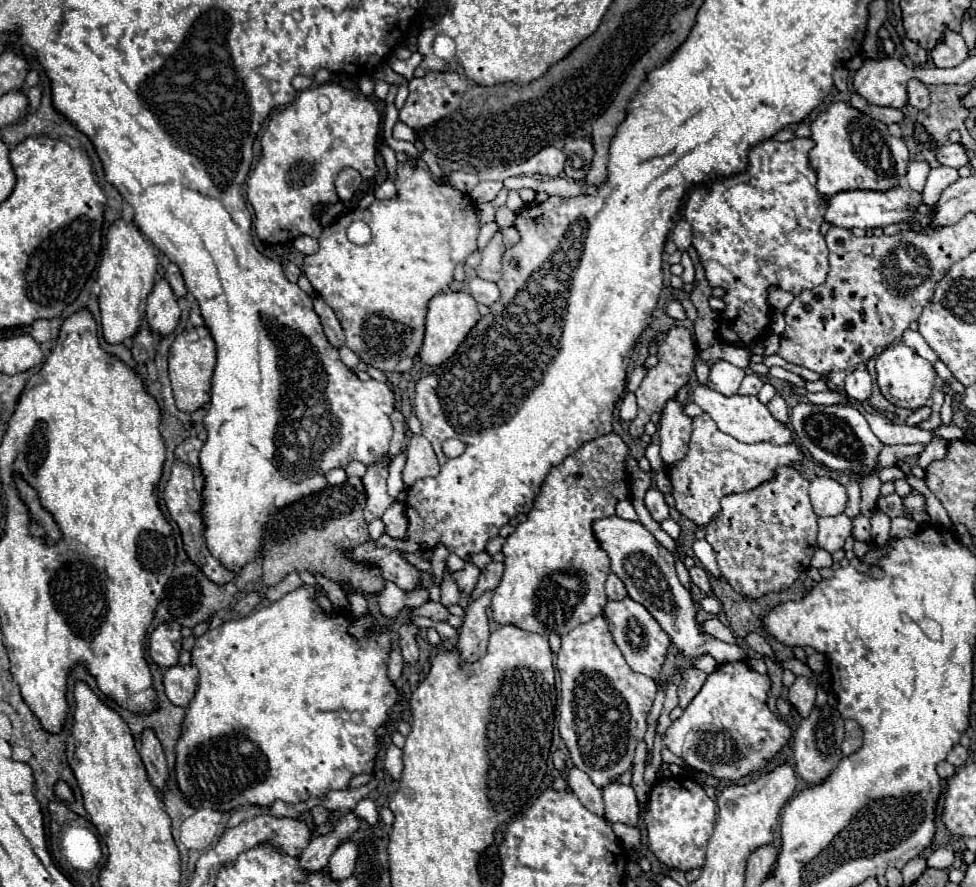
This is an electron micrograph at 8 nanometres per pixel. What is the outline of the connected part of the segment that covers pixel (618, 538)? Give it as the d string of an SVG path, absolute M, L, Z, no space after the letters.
M617 515L605 517L593 523L593 531L601 547L607 551L611 559L611 571L625 583L627 593L633 601L641 603L661 625L661 629L669 635L675 649L689 659L697 659L701 655L713 655L719 663L729 661L743 661L745 649L739 645L729 645L709 637L697 621L697 609L693 603L693 595L689 589L681 585L675 573L675 559L673 555L663 549L657 539L639 523L639 521L625 521Z

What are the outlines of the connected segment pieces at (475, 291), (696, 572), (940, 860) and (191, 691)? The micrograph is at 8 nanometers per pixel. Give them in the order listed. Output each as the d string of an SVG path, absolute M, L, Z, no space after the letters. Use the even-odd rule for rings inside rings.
M473 277L473 279L469 279L467 287L469 287L469 295L471 295L477 303L493 305L493 303L499 299L499 287L497 287L495 283L491 283L491 281Z
M691 567L689 569L689 575L691 575L691 581L703 591L703 593L711 593L711 583L709 583L709 575L703 567Z
M935 849L929 857L927 857L927 865L935 867L935 869L949 869L953 865L953 853L947 849Z
M193 665L169 667L165 671L165 677L163 677L165 695L169 697L169 701L173 705L187 707L189 701L193 699L193 695L195 695L197 681L199 681L199 673L197 673L197 669Z

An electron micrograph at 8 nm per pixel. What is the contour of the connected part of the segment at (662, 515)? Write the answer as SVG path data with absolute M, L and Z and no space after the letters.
M649 489L647 495L645 495L645 507L647 507L647 511L651 513L651 517L653 517L655 521L659 521L659 523L665 521L665 519L669 519L669 507L667 507L661 491Z

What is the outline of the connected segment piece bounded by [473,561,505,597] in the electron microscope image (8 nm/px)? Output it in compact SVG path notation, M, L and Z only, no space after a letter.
M495 561L489 563L489 565L481 571L481 577L479 577L479 583L477 583L473 595L479 597L479 595L481 595L483 591L487 591L487 589L495 589L495 587L499 585L501 577L503 577L503 571L505 571L505 565L503 565L503 563L495 563Z

